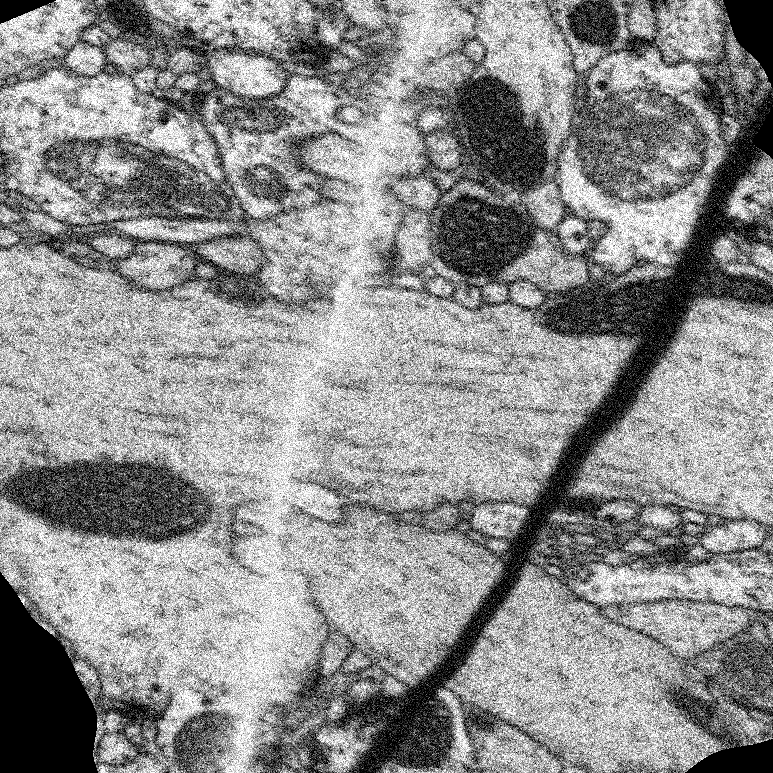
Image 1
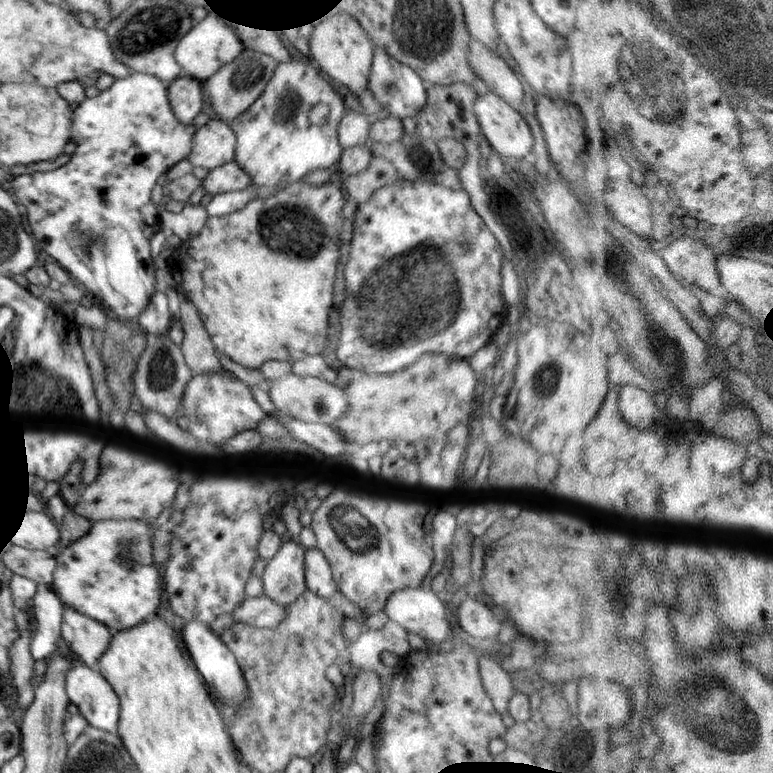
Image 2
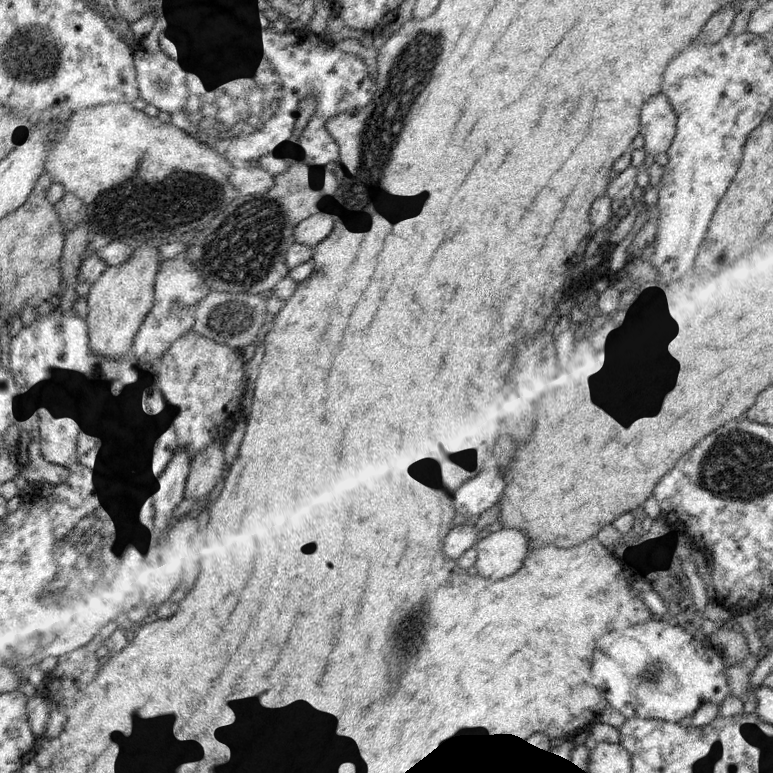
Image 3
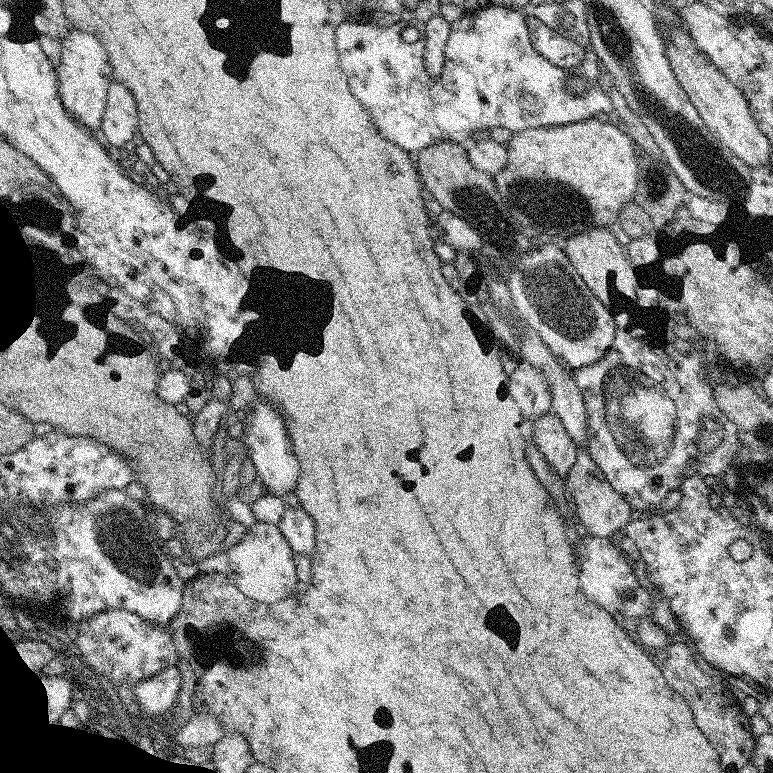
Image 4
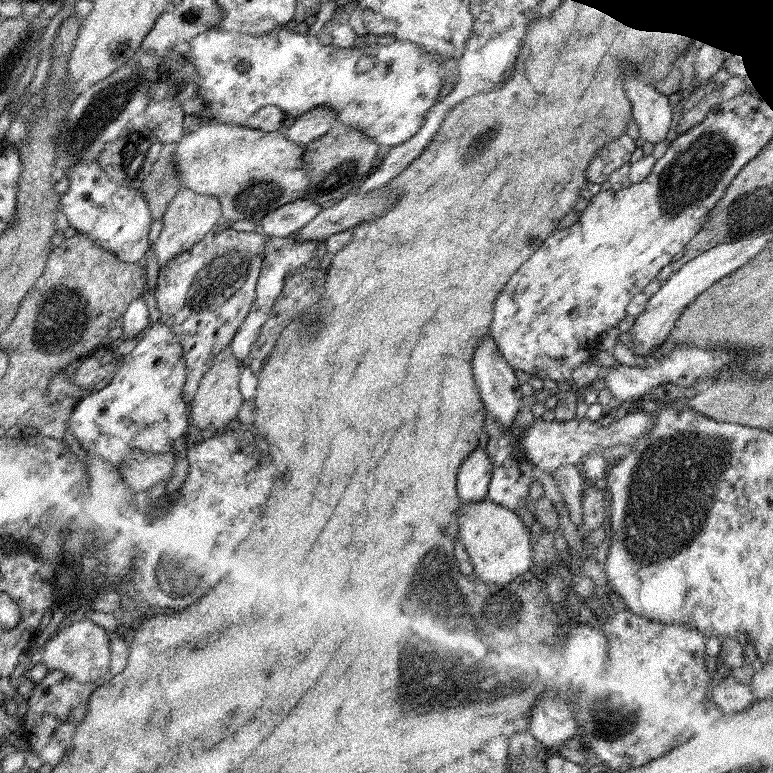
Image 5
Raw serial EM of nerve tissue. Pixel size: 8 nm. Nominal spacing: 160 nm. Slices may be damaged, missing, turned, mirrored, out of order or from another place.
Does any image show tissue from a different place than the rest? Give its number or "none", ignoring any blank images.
2

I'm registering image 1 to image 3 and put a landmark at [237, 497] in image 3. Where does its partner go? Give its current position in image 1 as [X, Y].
[256, 303]

